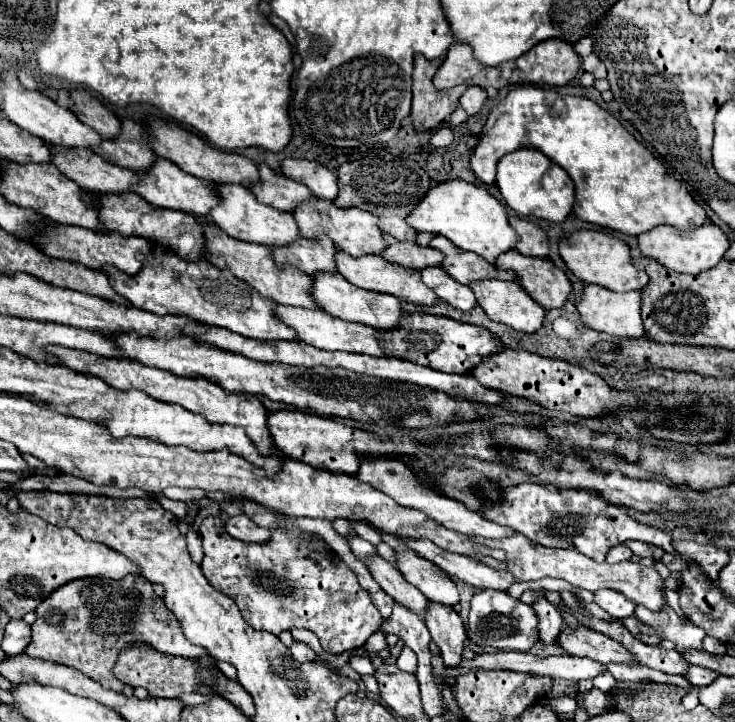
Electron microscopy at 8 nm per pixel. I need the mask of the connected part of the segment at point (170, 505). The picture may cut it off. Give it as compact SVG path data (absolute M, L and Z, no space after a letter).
M154 494L154 496L158 496L156 500L158 500L164 508L168 508L172 514L176 514L180 520L182 520L182 518L186 518L186 512L188 512L188 506L186 506L186 504L176 502L176 500L170 500L170 498L166 498L164 494Z

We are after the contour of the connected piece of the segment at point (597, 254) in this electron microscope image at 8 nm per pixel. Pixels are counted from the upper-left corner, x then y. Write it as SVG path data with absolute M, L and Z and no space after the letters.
M580 230L560 240L560 256L564 258L566 266L584 280L586 284L598 284L612 292L630 292L630 290L642 290L648 284L646 272L640 272L632 264L630 246L616 236L610 236L606 232L596 230Z

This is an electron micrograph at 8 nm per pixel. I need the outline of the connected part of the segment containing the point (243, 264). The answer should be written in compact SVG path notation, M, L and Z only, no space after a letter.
M210 224L210 226L206 226L206 252L208 252L208 260L214 266L228 268L236 278L244 280L254 290L258 290L258 294L262 298L270 298L276 304L284 304L284 306L302 306L302 308L310 308L310 310L320 308L312 296L312 290L310 290L312 278L298 272L292 266L278 268L272 258L272 248L234 240L228 234L224 234L220 228L216 228L216 224Z

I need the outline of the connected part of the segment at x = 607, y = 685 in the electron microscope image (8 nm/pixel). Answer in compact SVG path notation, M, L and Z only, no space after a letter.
M608 672L602 674L602 676L596 676L592 682L594 682L594 688L598 688L602 692L610 692L610 688L614 688L614 684L616 684L614 676L608 674Z

